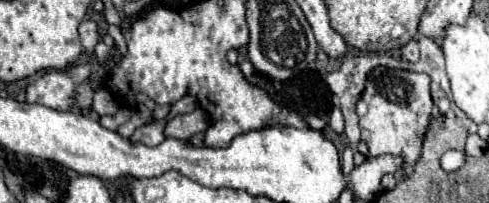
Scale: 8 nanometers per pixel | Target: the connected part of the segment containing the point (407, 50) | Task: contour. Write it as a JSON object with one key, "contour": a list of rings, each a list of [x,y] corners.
{"contour":[[[411,39],[407,45],[403,45],[401,55],[403,55],[403,59],[407,59],[411,63],[417,63],[419,61],[419,45],[417,45],[417,41]]]}

